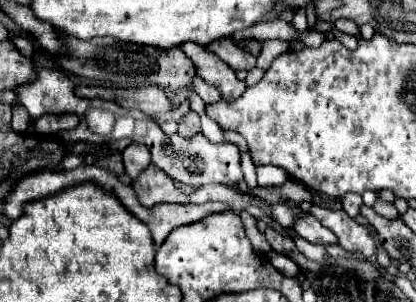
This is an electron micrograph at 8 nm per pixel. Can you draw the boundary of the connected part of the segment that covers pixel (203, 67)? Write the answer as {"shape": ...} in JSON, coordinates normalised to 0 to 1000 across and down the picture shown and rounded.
{"shape":[[[440,142],[435,169],[464,202],[474,248],[526,295],[536,334],[560,334],[589,301],[589,268],[575,268],[565,255],[565,235],[546,209],[536,209],[517,175],[502,175],[493,156],[459,142]]]}

